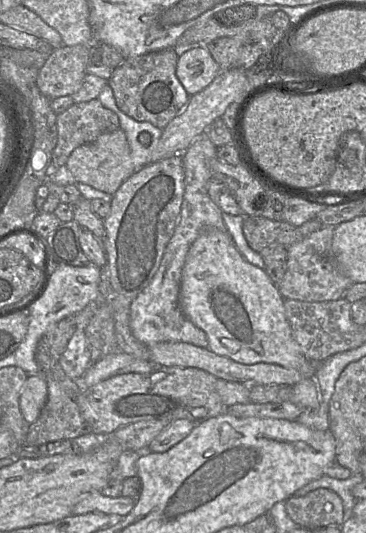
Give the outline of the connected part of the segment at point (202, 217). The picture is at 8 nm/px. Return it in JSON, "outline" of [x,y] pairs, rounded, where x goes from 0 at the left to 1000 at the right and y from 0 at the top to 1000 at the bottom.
{"outline":[[[566,244],[538,255],[500,289],[505,358],[481,420],[437,499],[413,529],[358,567],[355,615],[363,630],[399,649],[437,642],[508,642],[568,653],[563,625],[530,610],[497,587],[489,574],[489,548],[497,507],[516,465],[563,428],[617,433],[604,392],[568,366],[568,343],[579,336],[571,302],[593,295],[593,276],[566,253]]]}

